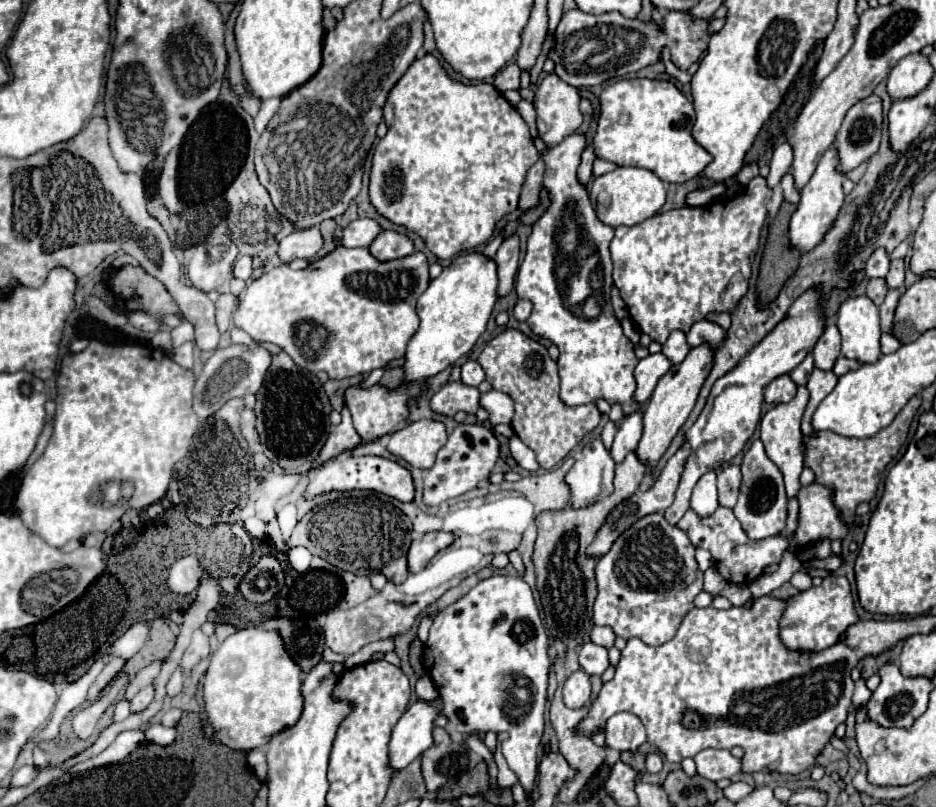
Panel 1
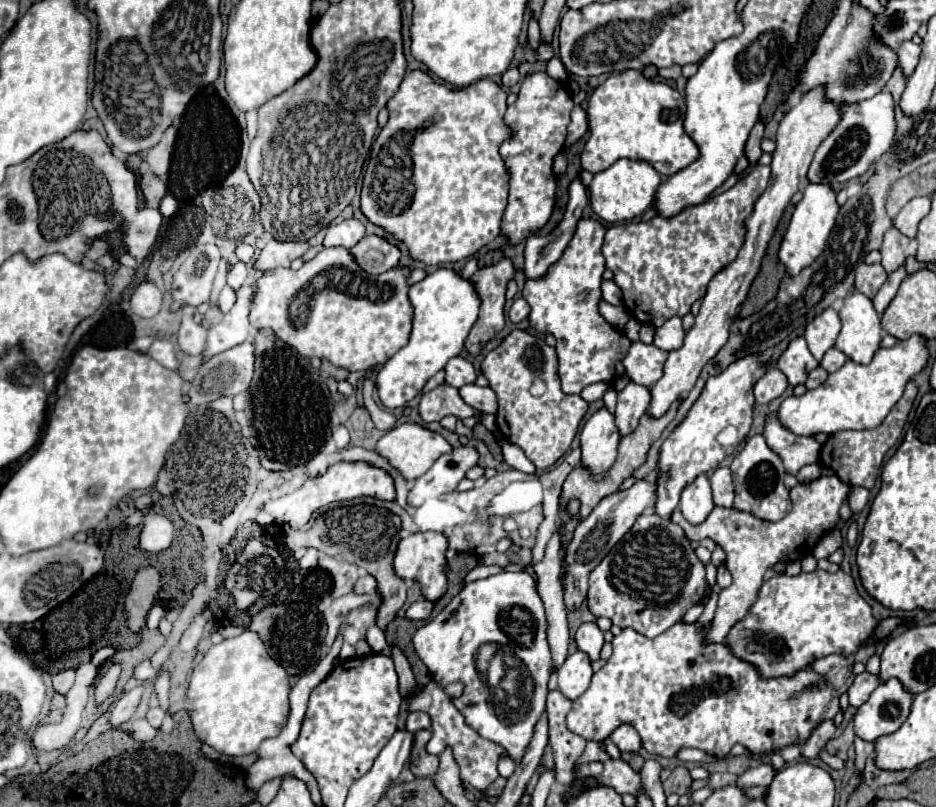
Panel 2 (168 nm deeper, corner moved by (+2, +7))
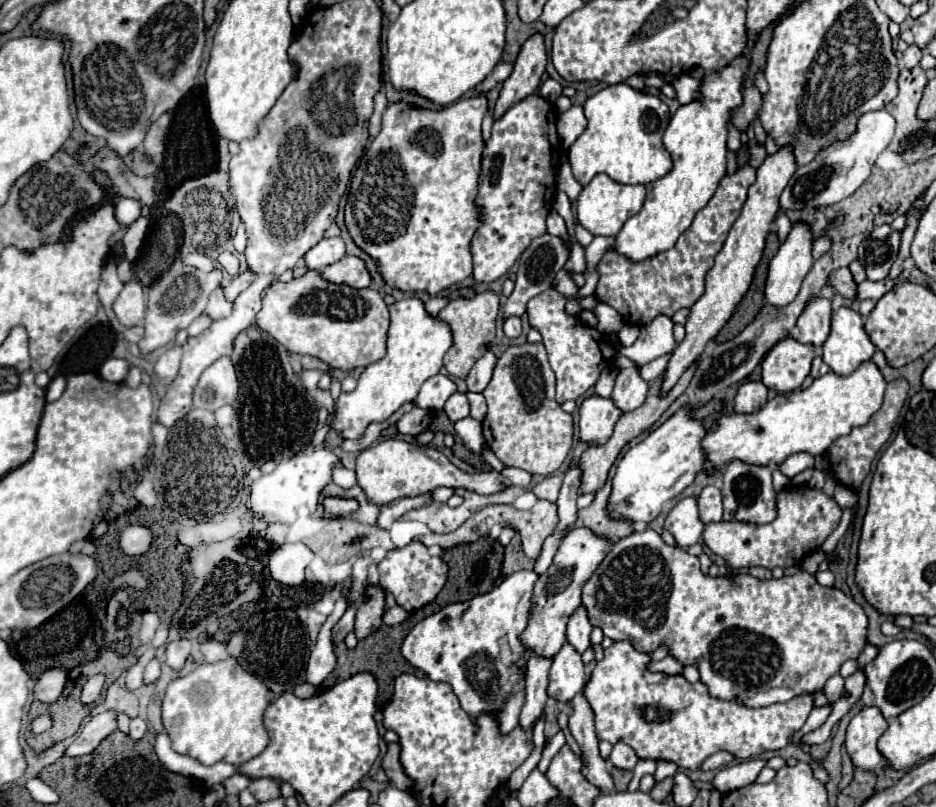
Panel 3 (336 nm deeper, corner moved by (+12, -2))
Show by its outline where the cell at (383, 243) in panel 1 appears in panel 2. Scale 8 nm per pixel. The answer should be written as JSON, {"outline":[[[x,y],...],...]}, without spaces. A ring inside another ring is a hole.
{"outline":[[[370,235],[364,237],[362,241],[358,241],[352,249],[350,249],[354,261],[368,273],[368,275],[380,275],[392,267],[398,265],[400,259],[400,251],[398,247],[390,245],[388,241],[384,241],[382,237]]]}

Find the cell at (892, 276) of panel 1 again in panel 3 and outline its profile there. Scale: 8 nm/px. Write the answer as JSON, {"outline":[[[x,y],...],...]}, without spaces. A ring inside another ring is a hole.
{"outline":[[[888,224],[876,228],[858,248],[858,260],[866,268],[868,280],[884,280],[888,276],[894,258],[898,256],[900,232],[892,230]]]}

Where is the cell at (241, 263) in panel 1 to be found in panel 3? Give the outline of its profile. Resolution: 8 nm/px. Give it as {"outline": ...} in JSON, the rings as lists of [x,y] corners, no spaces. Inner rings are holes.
{"outline":[[[222,286],[216,288],[216,290],[210,294],[210,300],[208,300],[208,306],[206,306],[204,312],[210,314],[214,320],[218,320],[218,318],[228,316],[230,310],[232,310],[232,304],[226,302],[226,296],[222,294]]]}

